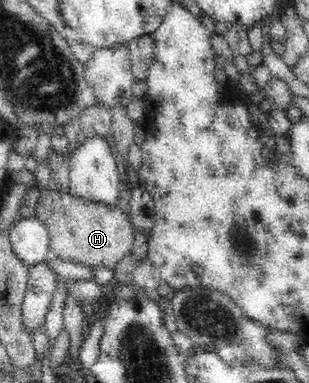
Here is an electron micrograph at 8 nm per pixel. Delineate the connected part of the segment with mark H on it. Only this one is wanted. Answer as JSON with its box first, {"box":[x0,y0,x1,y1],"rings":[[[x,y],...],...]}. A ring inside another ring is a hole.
{"box":[33,188,137,270],"rings":[[[49,188],[42,192],[35,213],[33,217],[49,228],[50,253],[59,260],[114,270],[122,259],[133,255],[137,229],[132,224],[132,217],[127,217],[117,205],[88,202],[70,193]]]}

